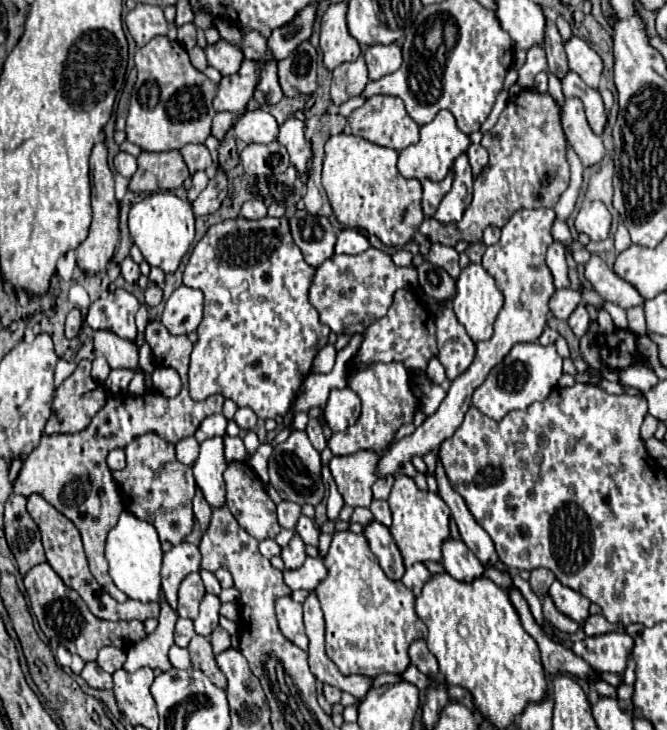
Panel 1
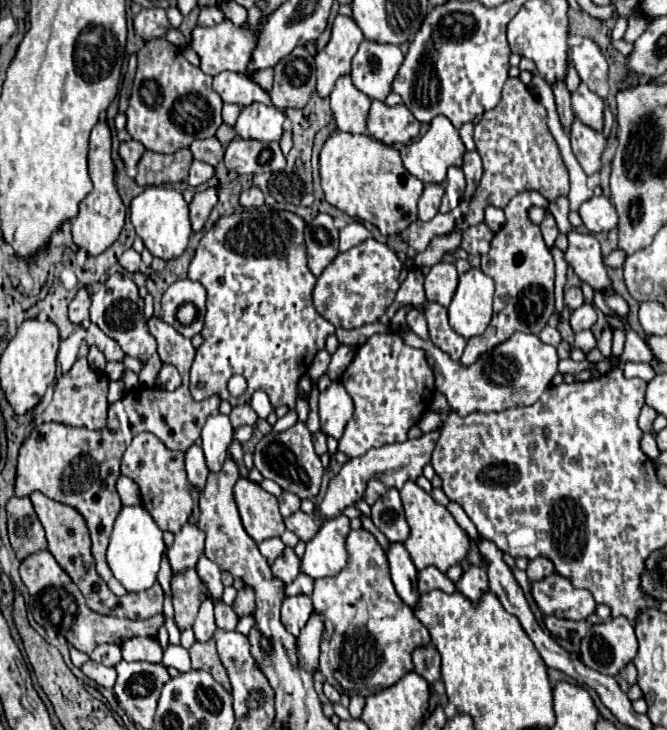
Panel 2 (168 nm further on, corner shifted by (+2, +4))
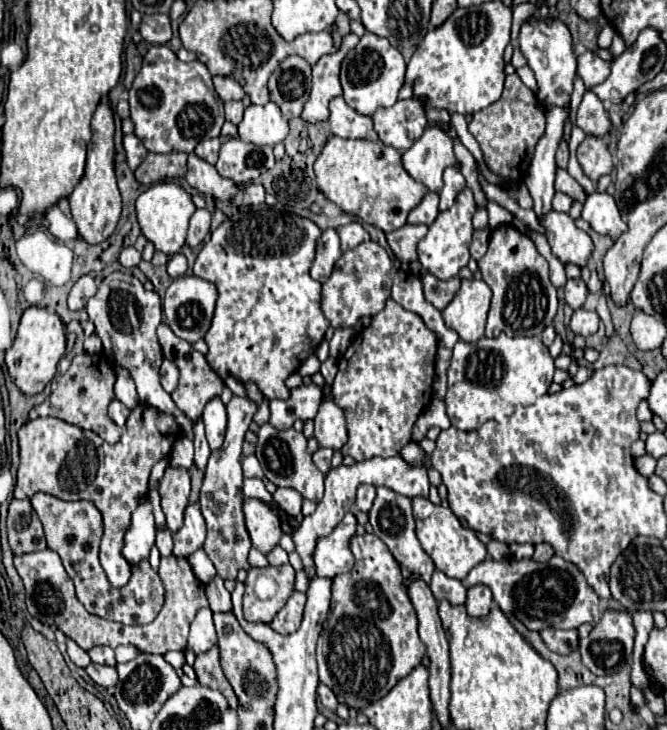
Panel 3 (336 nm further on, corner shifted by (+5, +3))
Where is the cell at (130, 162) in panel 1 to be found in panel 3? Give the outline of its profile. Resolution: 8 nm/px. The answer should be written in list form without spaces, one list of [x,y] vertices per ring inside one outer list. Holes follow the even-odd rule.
[[[125,135],[123,137],[123,147],[127,153],[127,163],[131,169],[137,169],[139,163],[147,157],[147,149],[141,145],[141,141],[137,139],[137,135]]]

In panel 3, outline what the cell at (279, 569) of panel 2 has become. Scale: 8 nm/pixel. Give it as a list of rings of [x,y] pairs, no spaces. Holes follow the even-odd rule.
[[[289,563],[281,567],[269,565],[265,569],[249,569],[243,595],[245,621],[269,625],[291,597],[293,583],[295,571]]]

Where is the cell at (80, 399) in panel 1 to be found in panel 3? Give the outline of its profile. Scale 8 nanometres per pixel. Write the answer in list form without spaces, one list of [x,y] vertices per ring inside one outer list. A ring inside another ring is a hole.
[[[89,353],[75,355],[67,373],[63,373],[53,383],[53,391],[51,391],[49,399],[36,405],[29,412],[29,418],[33,420],[38,417],[59,417],[81,429],[95,431],[99,437],[103,437],[107,443],[113,445],[119,441],[119,435],[121,435],[121,429],[115,425],[115,421],[107,413],[109,403],[115,399],[115,393],[113,393],[115,379],[117,379],[115,365],[105,355],[99,355],[97,359],[95,359],[95,355],[89,355]]]

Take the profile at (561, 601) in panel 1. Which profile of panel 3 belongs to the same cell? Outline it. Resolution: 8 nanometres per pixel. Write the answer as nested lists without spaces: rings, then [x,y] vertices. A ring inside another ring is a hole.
[[[553,555],[547,563],[537,563],[531,557],[525,559],[505,557],[501,561],[489,559],[473,567],[471,573],[465,577],[463,585],[467,589],[475,585],[489,587],[493,591],[493,599],[499,605],[499,609],[505,615],[515,615],[529,631],[541,631],[545,627],[577,629],[583,623],[597,625],[597,621],[601,621],[603,615],[597,593],[589,589],[577,565],[557,555]]]

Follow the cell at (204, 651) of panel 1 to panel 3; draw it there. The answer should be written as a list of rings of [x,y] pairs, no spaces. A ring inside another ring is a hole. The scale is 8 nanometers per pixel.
[[[213,647],[209,649],[207,653],[203,655],[197,655],[197,661],[195,661],[195,673],[197,673],[197,681],[209,689],[217,689],[221,691],[227,701],[229,701],[229,707],[231,709],[237,709],[237,695],[233,693],[227,677],[223,675],[223,669],[219,665],[219,649]]]

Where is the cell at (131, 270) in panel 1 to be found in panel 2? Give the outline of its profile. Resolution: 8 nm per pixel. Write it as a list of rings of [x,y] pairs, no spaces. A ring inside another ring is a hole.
[[[132,248],[130,250],[126,250],[122,256],[120,256],[120,264],[128,270],[128,272],[138,272],[140,270],[140,266],[142,266],[142,260],[140,260],[140,254],[138,252],[134,252]]]

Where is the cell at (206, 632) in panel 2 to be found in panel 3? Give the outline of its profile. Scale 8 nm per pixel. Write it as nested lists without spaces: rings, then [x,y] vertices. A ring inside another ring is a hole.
[[[209,607],[201,609],[191,623],[191,633],[189,633],[189,649],[195,655],[207,653],[213,645],[217,643],[217,633],[213,627],[213,613]]]

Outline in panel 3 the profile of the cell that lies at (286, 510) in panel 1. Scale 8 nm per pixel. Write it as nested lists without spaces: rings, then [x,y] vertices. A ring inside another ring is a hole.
[[[279,487],[275,493],[273,493],[273,499],[275,503],[289,515],[299,515],[301,513],[301,503],[303,503],[303,497],[301,493],[297,493],[295,489],[289,489],[289,487]]]

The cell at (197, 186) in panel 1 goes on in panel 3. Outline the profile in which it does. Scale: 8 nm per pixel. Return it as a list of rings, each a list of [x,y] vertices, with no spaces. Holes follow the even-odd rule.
[[[195,153],[189,155],[189,171],[185,175],[187,183],[201,191],[203,195],[211,195],[217,201],[229,201],[239,193],[239,185],[221,177],[213,165],[197,157]]]

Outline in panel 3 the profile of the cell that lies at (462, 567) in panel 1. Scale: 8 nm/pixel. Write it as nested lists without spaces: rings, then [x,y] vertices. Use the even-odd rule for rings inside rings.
[[[475,585],[469,589],[467,593],[467,613],[471,617],[485,617],[491,607],[493,607],[493,595],[491,595],[491,589],[485,587],[485,585]]]

